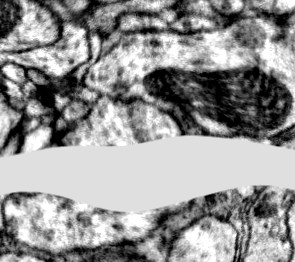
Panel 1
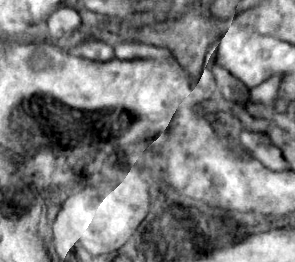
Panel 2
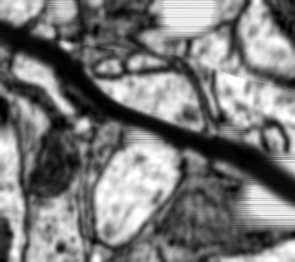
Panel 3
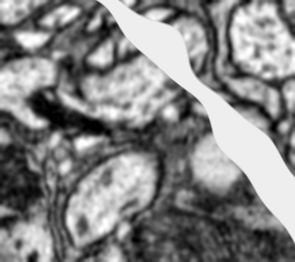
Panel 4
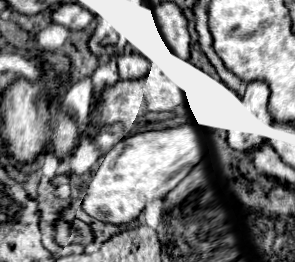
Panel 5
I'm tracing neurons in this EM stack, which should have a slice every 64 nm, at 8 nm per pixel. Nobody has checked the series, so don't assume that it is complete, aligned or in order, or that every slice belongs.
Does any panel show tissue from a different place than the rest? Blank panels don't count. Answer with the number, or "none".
none

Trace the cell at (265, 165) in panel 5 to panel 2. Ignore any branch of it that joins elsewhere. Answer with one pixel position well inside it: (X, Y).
(269, 91)

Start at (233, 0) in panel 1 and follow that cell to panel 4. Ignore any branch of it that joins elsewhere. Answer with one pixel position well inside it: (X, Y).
(61, 16)

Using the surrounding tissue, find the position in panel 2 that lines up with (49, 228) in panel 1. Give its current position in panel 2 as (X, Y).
(254, 199)

